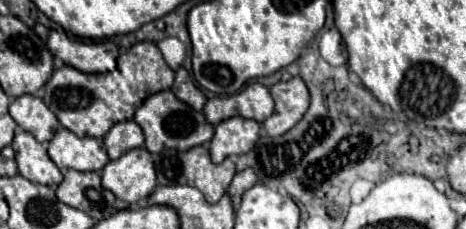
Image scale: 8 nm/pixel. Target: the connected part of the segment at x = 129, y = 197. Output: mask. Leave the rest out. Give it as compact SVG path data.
M136 148L118 160L110 160L102 170L102 182L106 190L128 204L146 200L156 188L150 152L146 148Z

